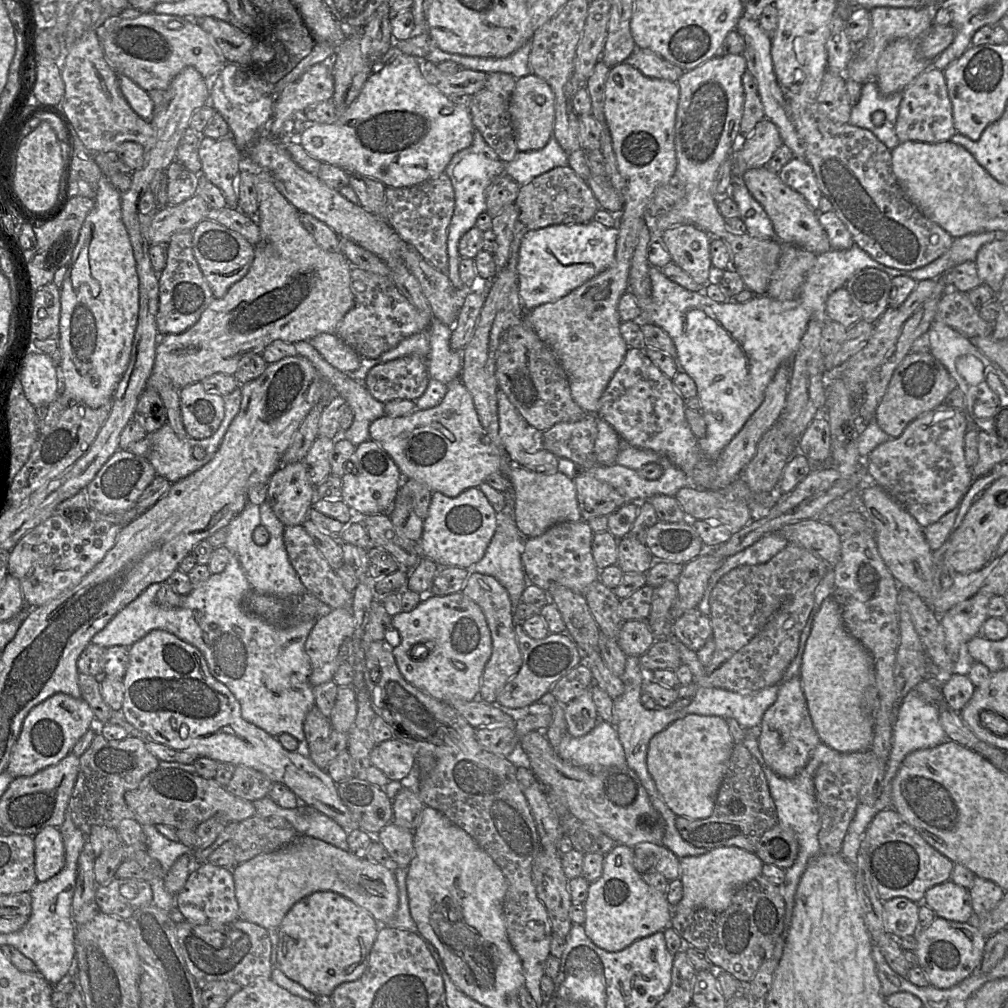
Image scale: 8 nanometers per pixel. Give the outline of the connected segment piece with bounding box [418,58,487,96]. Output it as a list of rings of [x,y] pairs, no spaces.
[[[425,58],[418,59],[422,76],[444,95],[469,94],[473,95],[481,90],[486,83],[487,73],[462,68],[450,74],[442,72],[437,64]]]

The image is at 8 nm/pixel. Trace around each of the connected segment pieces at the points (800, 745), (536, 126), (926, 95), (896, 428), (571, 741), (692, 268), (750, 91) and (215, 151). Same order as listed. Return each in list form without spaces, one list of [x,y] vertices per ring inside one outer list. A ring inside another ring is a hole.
[[[800,676],[780,686],[776,701],[765,711],[759,727],[759,749],[767,766],[779,776],[795,777],[821,743],[808,711]]]
[[[535,74],[516,79],[509,106],[514,137],[518,151],[543,148],[553,135],[555,118],[555,95],[549,84]]]
[[[930,67],[904,88],[895,133],[900,143],[912,141],[935,144],[950,141],[956,129],[943,71]]]
[[[910,352],[894,370],[874,420],[890,438],[896,438],[914,419],[941,405],[945,397],[956,388],[956,381],[930,352]]]
[[[603,720],[584,736],[573,737],[566,734],[557,748],[557,753],[572,765],[591,771],[627,765],[616,728]]]
[[[676,225],[662,232],[662,242],[672,261],[697,283],[713,280],[709,245],[712,236],[693,225]]]
[[[748,70],[743,74],[742,85],[744,89],[744,110],[740,134],[741,139],[745,139],[752,134],[758,122],[765,118],[765,113],[756,79]]]
[[[201,136],[198,156],[202,175],[221,190],[227,207],[237,208],[237,180],[241,170],[247,165],[246,155],[231,136],[222,139]]]

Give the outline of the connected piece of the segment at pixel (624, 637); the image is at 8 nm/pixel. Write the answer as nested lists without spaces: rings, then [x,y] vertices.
[[[627,620],[621,626],[617,642],[626,656],[641,656],[655,642],[655,636],[646,621]]]

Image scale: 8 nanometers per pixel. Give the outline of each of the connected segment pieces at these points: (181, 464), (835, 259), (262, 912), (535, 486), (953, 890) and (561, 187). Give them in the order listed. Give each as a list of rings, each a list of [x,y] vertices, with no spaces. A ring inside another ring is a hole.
[[[238,386],[232,393],[223,396],[224,399],[224,417],[215,433],[205,439],[194,439],[178,437],[170,425],[166,422],[158,430],[147,434],[146,437],[150,440],[150,450],[146,455],[147,460],[152,464],[156,475],[164,477],[169,482],[177,482],[192,473],[199,470],[207,464],[218,450],[220,443],[230,425],[240,410],[242,393],[241,386]],[[200,446],[205,452],[202,459],[197,459],[193,456],[193,447]]]
[[[982,232],[969,234],[953,239],[950,249],[930,264],[914,270],[898,270],[882,265],[870,257],[856,244],[848,250],[830,250],[817,254],[816,262],[808,272],[796,299],[778,301],[770,296],[754,295],[747,302],[727,300],[716,302],[708,298],[703,292],[690,291],[667,278],[660,268],[650,265],[649,276],[652,285],[652,297],[647,305],[647,315],[651,323],[662,328],[672,338],[676,350],[677,361],[681,371],[686,372],[696,383],[698,398],[702,406],[707,431],[705,437],[698,439],[702,453],[716,459],[723,449],[741,431],[751,415],[759,408],[764,400],[765,391],[772,381],[780,365],[792,361],[810,320],[826,322],[826,301],[837,289],[842,288],[848,280],[863,269],[878,269],[891,278],[908,276],[917,282],[926,279],[938,279],[952,267],[964,262],[975,262],[982,246],[997,239],[1000,233]]]
[[[298,835],[288,845],[262,853],[233,868],[235,895],[240,918],[265,929],[278,929],[288,911],[303,898],[318,891],[333,891],[366,909],[380,925],[388,925],[396,916],[399,897],[393,867],[359,858],[320,839]]]
[[[515,464],[512,465],[507,478],[514,495],[515,523],[525,538],[538,537],[556,523],[581,520],[573,478],[559,471],[545,474]]]
[[[948,880],[929,888],[923,904],[931,908],[938,917],[955,922],[972,922],[974,911],[970,892]]]
[[[568,164],[555,167],[521,185],[514,203],[519,209],[519,215],[515,222],[510,255],[506,264],[506,267],[513,271],[517,271],[521,240],[528,231],[553,224],[586,223],[593,219],[601,208],[587,181],[584,181]]]

